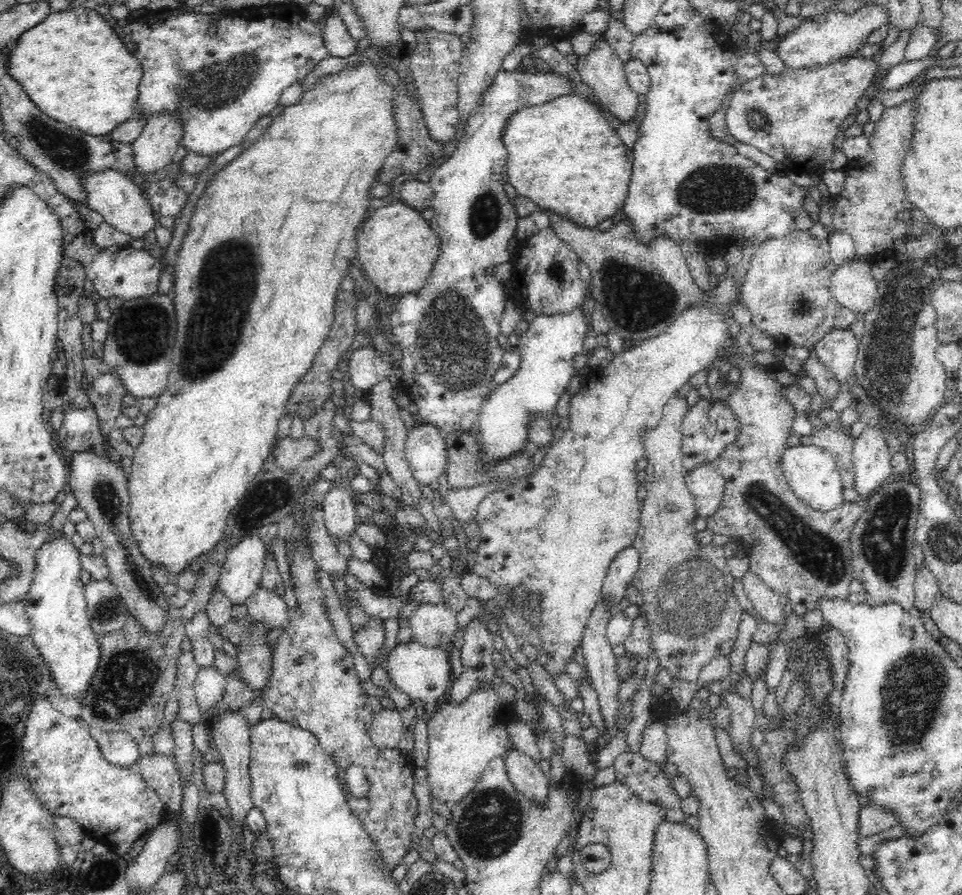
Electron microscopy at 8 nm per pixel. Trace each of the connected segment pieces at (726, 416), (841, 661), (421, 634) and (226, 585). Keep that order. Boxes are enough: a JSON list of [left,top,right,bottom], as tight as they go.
[[681,398,740,474],[824,627,849,691],[409,603,457,650],[216,535,266,606]]

